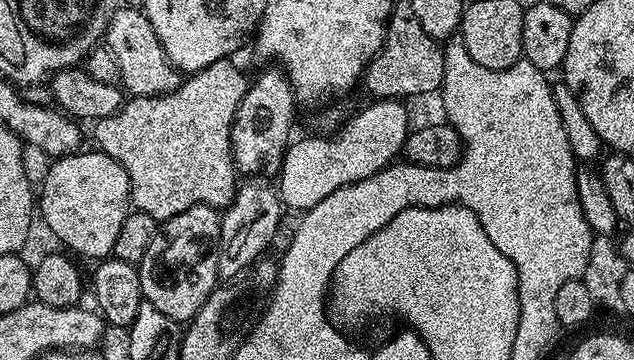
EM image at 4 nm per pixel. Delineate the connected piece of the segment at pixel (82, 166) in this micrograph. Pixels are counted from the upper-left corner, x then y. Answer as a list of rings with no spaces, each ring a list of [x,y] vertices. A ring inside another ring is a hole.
[[[84,152],[68,153],[51,162],[44,186],[38,189],[38,213],[44,216],[49,231],[65,245],[65,250],[104,259],[111,254],[114,239],[118,239],[118,230],[130,211],[128,176],[110,155]]]

